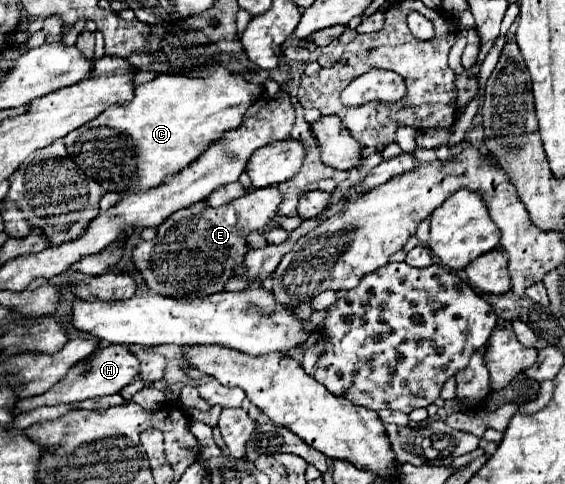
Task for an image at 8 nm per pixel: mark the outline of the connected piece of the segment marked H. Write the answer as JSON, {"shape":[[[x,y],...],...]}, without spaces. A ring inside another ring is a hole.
{"shape":[[[108,344],[98,348],[98,352],[94,352],[90,358],[78,362],[76,366],[72,366],[68,370],[68,374],[54,384],[50,390],[46,390],[44,394],[38,396],[30,396],[26,400],[20,400],[16,406],[16,412],[30,412],[38,406],[54,406],[54,404],[74,404],[74,402],[82,402],[88,398],[98,398],[98,396],[106,396],[106,394],[116,394],[120,392],[126,384],[130,384],[140,372],[140,362],[138,358],[128,350],[128,346],[116,346],[116,344]]]}

